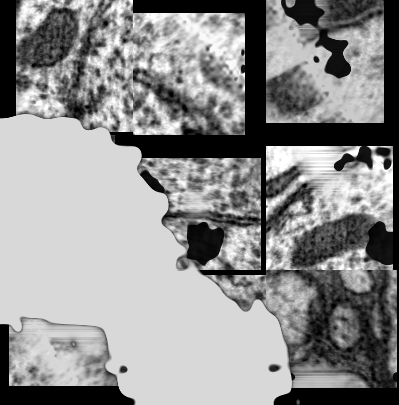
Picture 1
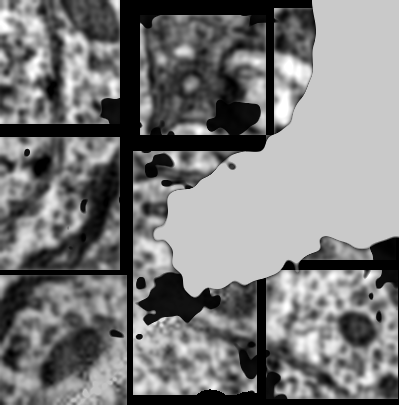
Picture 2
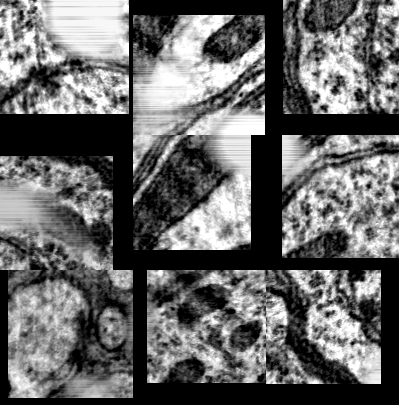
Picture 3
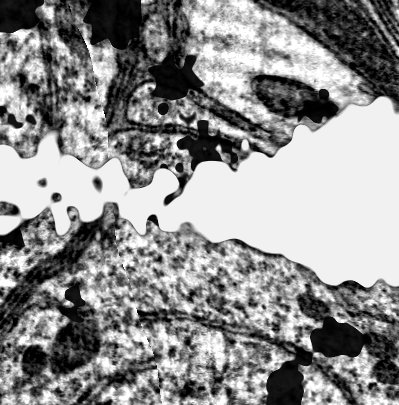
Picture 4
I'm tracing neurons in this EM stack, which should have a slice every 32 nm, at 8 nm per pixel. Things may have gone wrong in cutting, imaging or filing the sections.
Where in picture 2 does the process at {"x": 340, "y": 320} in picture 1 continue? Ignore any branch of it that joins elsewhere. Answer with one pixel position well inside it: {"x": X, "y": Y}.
{"x": 190, "y": 83}

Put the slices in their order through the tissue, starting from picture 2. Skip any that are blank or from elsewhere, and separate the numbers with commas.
2, 3, 1, 4

